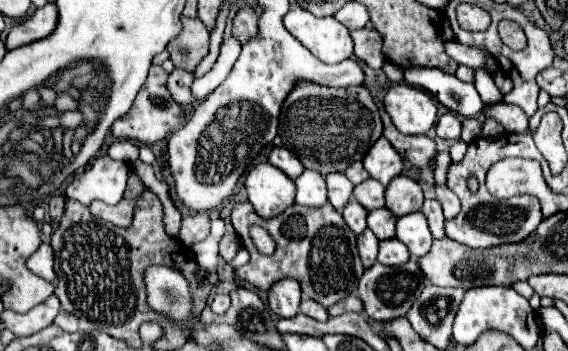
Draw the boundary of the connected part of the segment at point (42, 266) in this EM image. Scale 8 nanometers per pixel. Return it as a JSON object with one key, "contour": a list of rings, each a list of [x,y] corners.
{"contour":[[[39,246],[37,252],[27,260],[27,268],[41,276],[41,278],[49,278],[55,280],[55,272],[53,272],[53,248],[51,246]]]}

